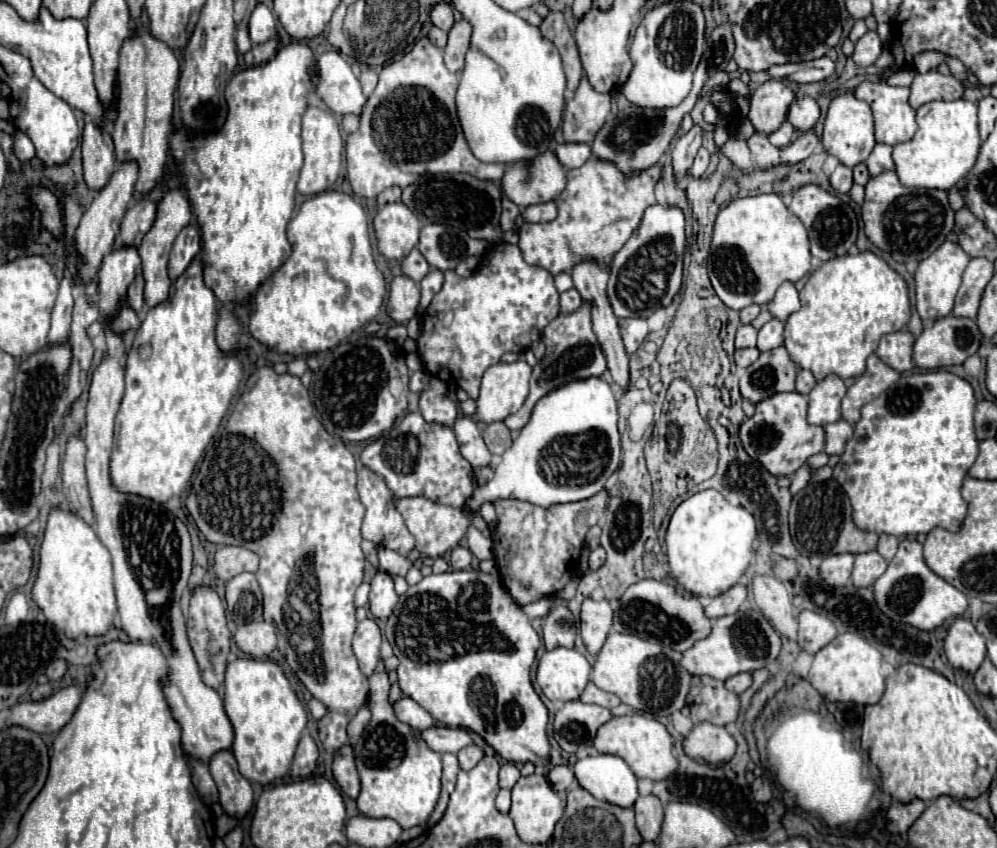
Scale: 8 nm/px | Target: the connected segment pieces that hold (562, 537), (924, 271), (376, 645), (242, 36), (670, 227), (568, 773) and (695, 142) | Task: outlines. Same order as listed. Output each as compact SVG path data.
M602 489L590 499L552 505L548 509L518 499L494 501L498 525L492 533L492 551L504 587L512 601L522 607L544 597L552 597L574 577L584 547L586 531L598 523L608 503L608 491Z
M944 241L928 259L920 261L914 281L916 281L916 309L924 323L932 323L940 317L950 315L956 291L960 287L962 273L968 263L970 263L970 257L964 255L962 247L958 243L950 243L950 241Z
M364 619L358 623L358 629L354 633L354 655L358 659L360 671L370 677L378 665L380 659L380 627L374 619Z
M240 27L240 29L236 31L236 45L238 45L238 51L240 51L240 53L246 53L246 51L250 51L252 43L250 43L248 29L246 29L246 27Z
M652 205L644 211L638 229L614 255L608 299L616 317L650 317L656 309L668 307L682 283L682 257L686 251L684 213L672 205Z
M558 765L558 767L554 767L554 769L550 771L548 779L550 779L550 783L552 783L552 787L554 787L556 791L566 791L566 789L572 785L572 781L574 781L574 773L572 773L572 769L566 767L566 765Z
M694 125L672 147L672 163L674 163L674 173L678 181L682 181L682 177L690 171L692 159L696 157L700 147L702 147L702 127L700 125Z

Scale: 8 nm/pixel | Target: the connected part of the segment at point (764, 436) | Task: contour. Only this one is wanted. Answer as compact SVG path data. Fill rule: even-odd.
M796 391L772 395L772 399L764 399L764 403L758 403L754 417L746 419L740 427L740 439L746 453L752 459L760 461L772 475L790 477L806 463L808 457L824 449L824 429L806 421L806 409L806 397Z

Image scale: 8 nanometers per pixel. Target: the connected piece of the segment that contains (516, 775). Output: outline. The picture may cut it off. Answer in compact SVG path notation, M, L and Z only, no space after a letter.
M504 763L500 767L500 777L498 779L500 779L502 789L512 789L516 785L516 781L520 779L520 771L514 763Z

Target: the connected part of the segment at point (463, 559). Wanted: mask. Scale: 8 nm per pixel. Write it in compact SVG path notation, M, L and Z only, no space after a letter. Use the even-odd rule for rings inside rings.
M456 547L450 553L450 567L452 569L468 569L472 565L472 553L466 547Z

